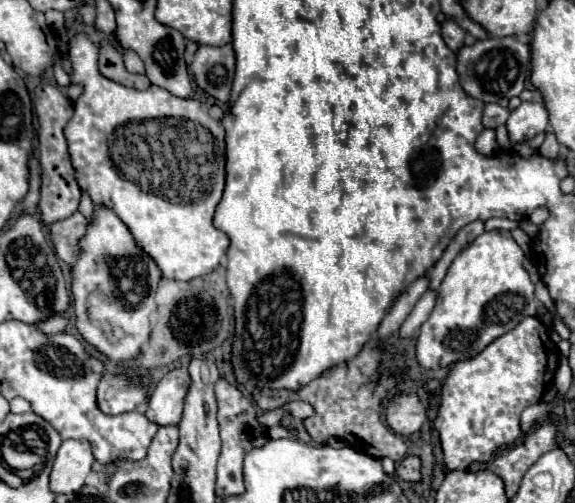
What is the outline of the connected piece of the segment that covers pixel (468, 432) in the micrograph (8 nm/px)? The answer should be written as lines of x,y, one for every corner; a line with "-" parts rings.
537,316
523,318
513,330
493,340
475,358
457,362
443,380
439,410
437,410
437,418
433,420
441,438
445,466
449,470
467,470
473,462
489,462
491,454
517,442
521,438
521,430
519,430
521,412
527,406
541,402
545,390
553,386
557,366
559,366
559,354
549,338
545,324

